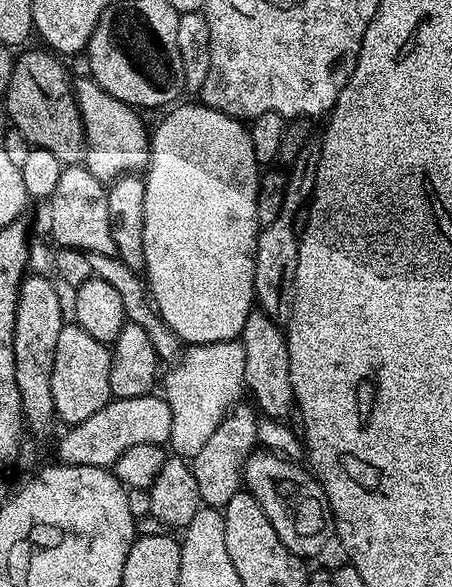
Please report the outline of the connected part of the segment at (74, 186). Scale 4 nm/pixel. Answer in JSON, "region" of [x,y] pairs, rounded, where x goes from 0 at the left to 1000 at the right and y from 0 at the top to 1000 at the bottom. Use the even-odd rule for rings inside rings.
{"region":[[[184,278],[135,284],[128,317],[119,317],[119,330],[102,342],[106,382],[115,387],[113,407],[135,422],[168,422],[175,429],[206,429],[237,436],[257,434],[252,405],[243,400],[243,358],[235,351],[237,336],[239,322],[232,308],[208,303],[208,296],[199,296],[199,290],[186,284]]]}

